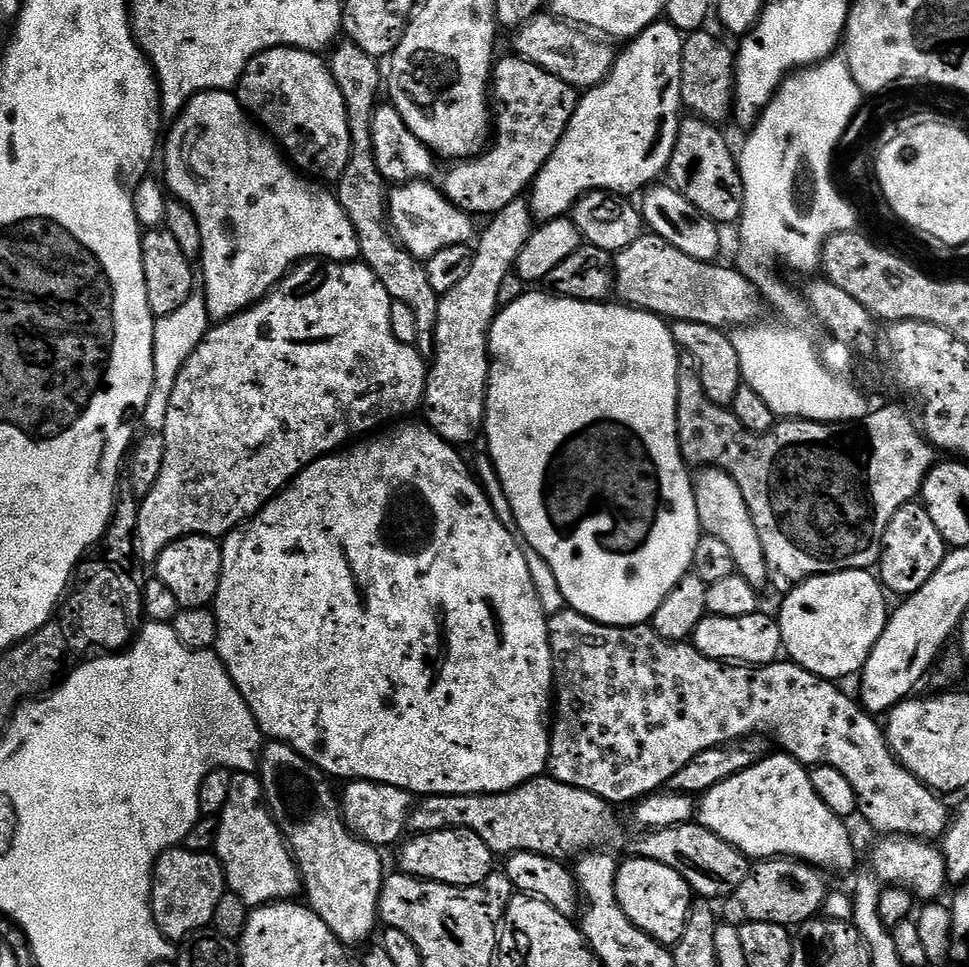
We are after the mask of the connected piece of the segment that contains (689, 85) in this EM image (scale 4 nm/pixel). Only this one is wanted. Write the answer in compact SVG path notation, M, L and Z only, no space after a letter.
M708 30L689 32L682 46L682 90L680 98L685 109L693 117L708 120L717 126L733 115L736 94L736 58L733 49L728 49Z

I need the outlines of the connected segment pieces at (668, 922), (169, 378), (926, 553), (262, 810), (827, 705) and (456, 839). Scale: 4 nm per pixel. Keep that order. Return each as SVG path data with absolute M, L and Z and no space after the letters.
M633 855L616 869L616 897L630 922L638 926L650 938L659 944L674 946L682 938L682 930L686 930L686 918L692 909L694 893L692 888L678 874L678 870L670 870L670 866L662 866L662 862L647 860Z
M196 302L186 303L178 310L174 310L174 314L157 319L154 334L154 390L142 413L142 424L144 420L143 427L147 431L163 433L166 426L166 410L170 406L170 394L174 394L174 382L178 382L178 374L182 374L182 366L203 342L209 327L205 309Z
M923 503L903 504L898 514L890 518L890 526L886 526L886 534L880 547L878 579L893 597L913 596L918 590L922 590L922 586L926 586L926 582L930 582L930 578L934 578L934 570L942 566L949 551L949 545L945 544L942 534L938 534L938 526L934 526Z
M236 772L230 782L230 798L218 817L214 854L224 865L224 879L231 895L249 906L292 902L302 888L300 869L264 803L259 775Z
M565 607L563 612L553 612L548 616L548 641L550 642L550 654L552 655L552 679L554 681L554 723L550 728L548 742L548 766L547 771L558 782L566 782L566 786L574 786L578 790L590 790L590 794L598 794L598 798L608 801L613 806L620 804L631 805L639 802L646 796L653 795L667 785L668 780L676 774L698 754L710 750L714 746L732 744L735 740L747 740L753 734L759 733L761 737L777 740L783 751L793 756L798 763L805 766L825 764L834 766L854 786L854 794L858 794L858 812L872 828L877 828L884 836L914 836L917 840L935 841L943 837L948 829L950 808L943 804L941 797L932 789L920 781L906 766L900 764L900 760L892 753L892 747L888 744L885 729L882 727L873 713L866 711L855 699L852 700L840 689L839 683L831 680L822 680L819 676L810 674L802 666L791 662L773 662L753 666L751 664L737 664L727 660L715 660L706 658L698 649L688 642L667 640L657 634L650 626L633 626L631 628L615 628L612 624L600 624L573 608Z
M447 828L437 832L418 832L409 835L399 848L400 853L396 856L400 863L399 871L405 876L417 876L419 880L433 880L439 884L469 888L478 886L494 871L494 853L490 846L486 846L486 842L482 842L482 838L478 838L478 834L470 830Z

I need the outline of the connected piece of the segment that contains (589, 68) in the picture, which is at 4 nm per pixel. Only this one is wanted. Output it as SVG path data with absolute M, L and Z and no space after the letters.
M551 14L533 16L515 29L513 36L516 37L512 40L511 51L515 55L534 62L534 66L542 66L542 70L562 78L562 82L577 90L597 88L610 74L618 55L617 49L611 48L613 47L611 43L593 38L575 24L567 24L565 20Z

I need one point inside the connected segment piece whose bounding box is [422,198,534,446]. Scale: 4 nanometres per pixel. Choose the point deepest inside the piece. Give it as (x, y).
(457, 391)

